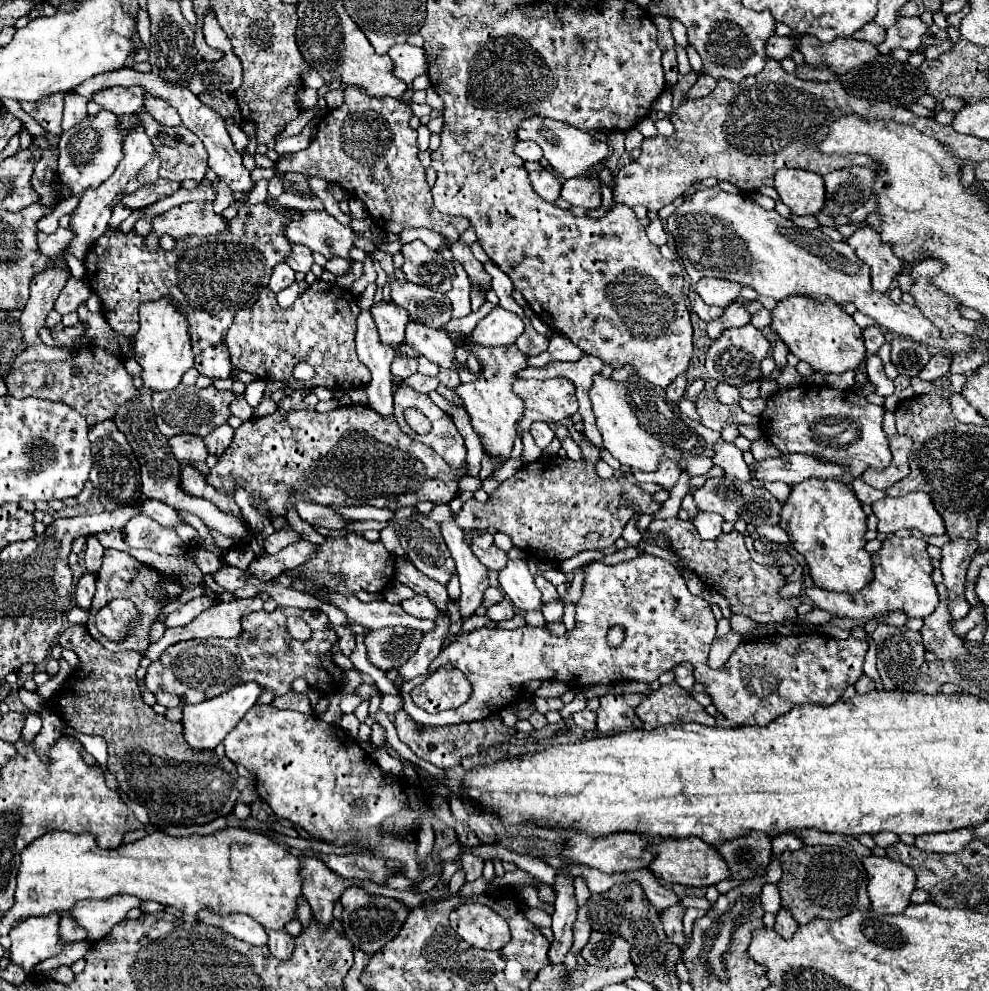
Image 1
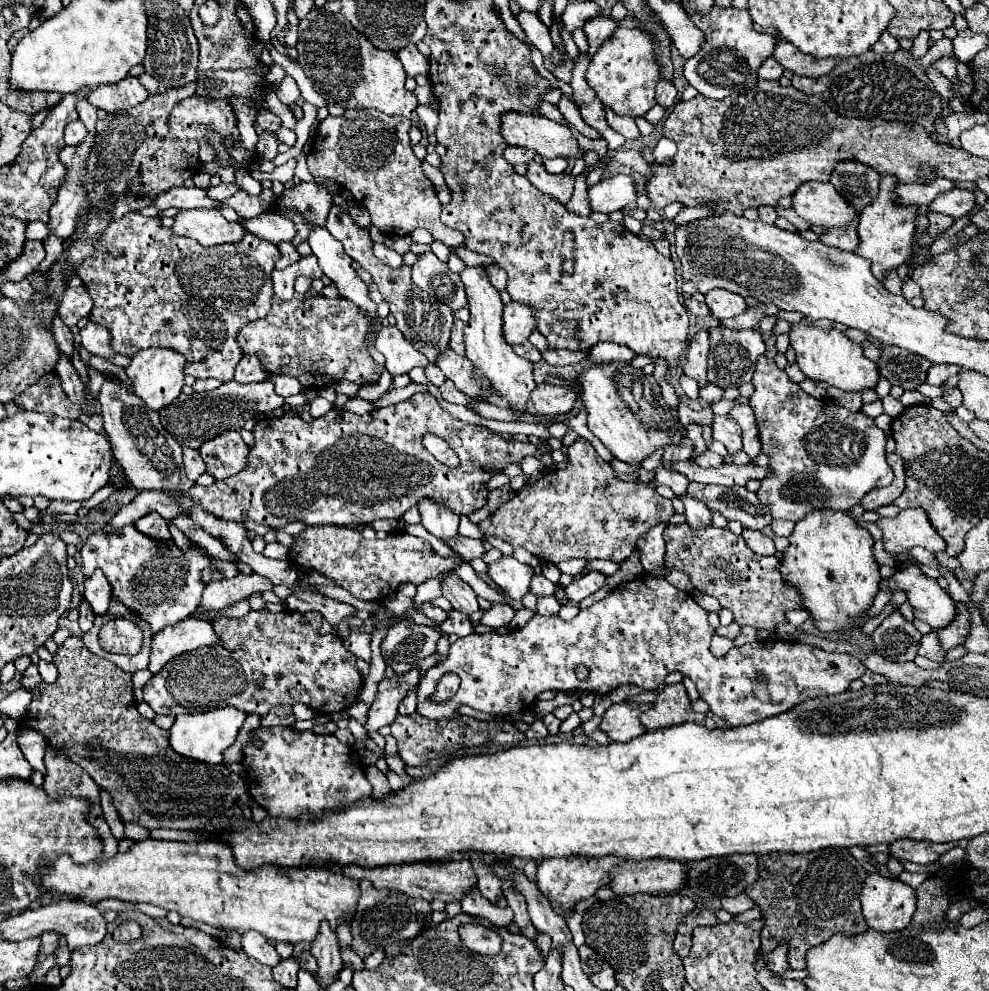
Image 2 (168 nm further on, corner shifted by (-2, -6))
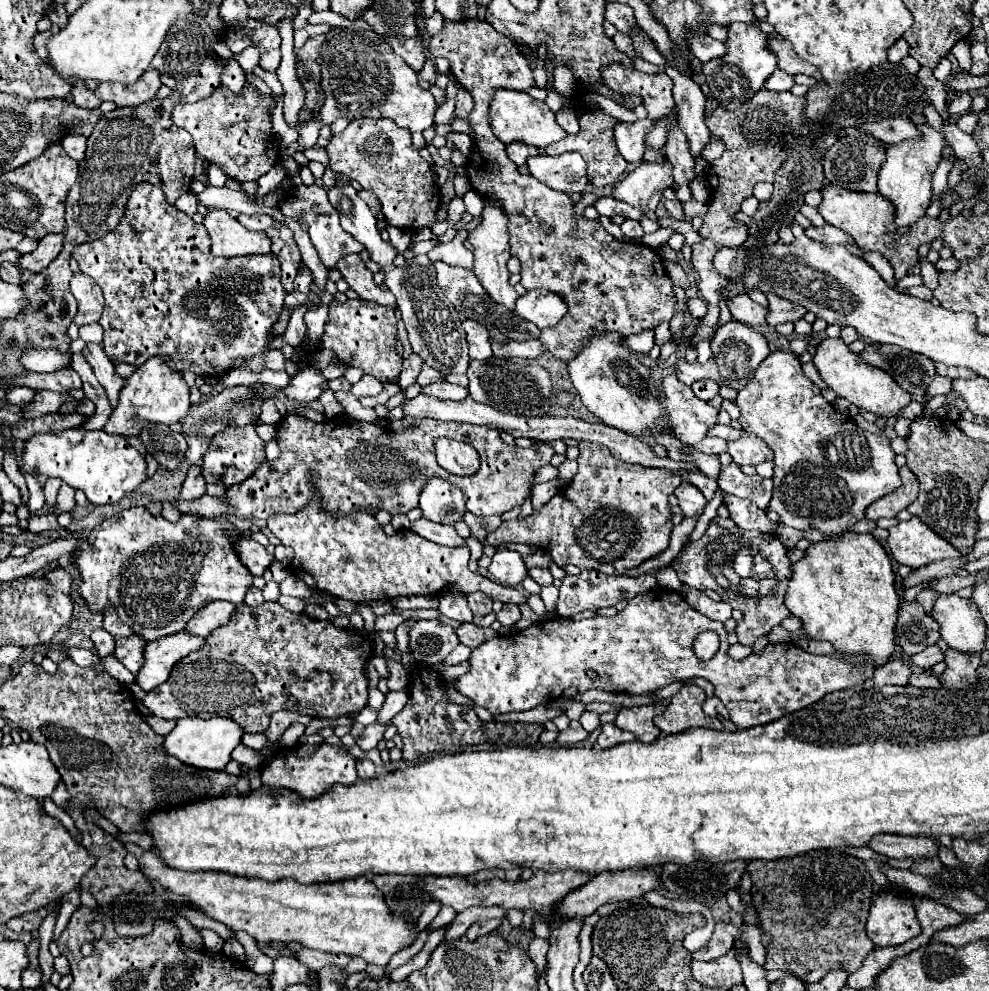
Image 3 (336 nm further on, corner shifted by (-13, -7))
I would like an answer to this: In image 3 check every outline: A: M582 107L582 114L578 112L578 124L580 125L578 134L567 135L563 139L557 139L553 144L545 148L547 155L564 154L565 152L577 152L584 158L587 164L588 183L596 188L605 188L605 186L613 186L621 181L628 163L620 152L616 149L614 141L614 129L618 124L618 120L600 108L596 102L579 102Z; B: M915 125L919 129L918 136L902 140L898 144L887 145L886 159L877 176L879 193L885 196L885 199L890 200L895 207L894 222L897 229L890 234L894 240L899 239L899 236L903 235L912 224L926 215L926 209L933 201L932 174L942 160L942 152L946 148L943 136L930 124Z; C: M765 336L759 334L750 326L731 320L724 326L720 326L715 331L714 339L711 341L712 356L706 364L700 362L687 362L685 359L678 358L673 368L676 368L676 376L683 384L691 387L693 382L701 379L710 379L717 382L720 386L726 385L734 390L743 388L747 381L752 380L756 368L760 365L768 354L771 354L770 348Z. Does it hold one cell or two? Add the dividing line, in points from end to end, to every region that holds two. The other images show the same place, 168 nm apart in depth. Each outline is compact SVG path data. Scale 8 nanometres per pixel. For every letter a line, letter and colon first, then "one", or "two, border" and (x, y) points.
A: one
B: one
C: one

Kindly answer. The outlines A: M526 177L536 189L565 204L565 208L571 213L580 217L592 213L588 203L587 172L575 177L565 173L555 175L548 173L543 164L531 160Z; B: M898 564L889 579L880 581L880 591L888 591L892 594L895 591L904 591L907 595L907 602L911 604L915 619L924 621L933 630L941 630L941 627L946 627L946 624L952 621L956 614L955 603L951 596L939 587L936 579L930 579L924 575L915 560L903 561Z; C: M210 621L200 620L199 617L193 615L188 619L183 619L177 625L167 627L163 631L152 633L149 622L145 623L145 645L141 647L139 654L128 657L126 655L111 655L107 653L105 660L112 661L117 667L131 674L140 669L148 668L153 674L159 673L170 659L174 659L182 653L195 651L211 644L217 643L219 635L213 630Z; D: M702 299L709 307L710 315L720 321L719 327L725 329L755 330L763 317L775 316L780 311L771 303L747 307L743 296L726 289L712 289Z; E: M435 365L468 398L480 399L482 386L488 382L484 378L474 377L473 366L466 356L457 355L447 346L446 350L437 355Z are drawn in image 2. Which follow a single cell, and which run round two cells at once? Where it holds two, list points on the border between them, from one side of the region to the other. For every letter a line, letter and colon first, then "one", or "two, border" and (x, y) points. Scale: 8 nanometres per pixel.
A: two, border (574, 177), (573, 192), (566, 201), (566, 204)
B: one
C: two, border (154, 634), (150, 645), (148, 667)
D: two, border (748, 308), (735, 316), (719, 320)
E: one

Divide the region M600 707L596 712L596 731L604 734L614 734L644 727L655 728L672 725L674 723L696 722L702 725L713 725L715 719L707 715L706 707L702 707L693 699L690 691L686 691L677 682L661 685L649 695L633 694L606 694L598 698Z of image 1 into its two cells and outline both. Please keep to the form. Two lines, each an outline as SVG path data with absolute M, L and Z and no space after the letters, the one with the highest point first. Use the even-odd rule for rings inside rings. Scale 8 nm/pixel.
M671 682L647 694L646 699L635 708L635 713L649 728L687 722L713 727L715 719L707 715L705 708L693 699L690 691L677 685L677 682Z
M643 693L606 694L598 698L600 707L596 712L596 731L614 734L645 727L635 708L646 699Z

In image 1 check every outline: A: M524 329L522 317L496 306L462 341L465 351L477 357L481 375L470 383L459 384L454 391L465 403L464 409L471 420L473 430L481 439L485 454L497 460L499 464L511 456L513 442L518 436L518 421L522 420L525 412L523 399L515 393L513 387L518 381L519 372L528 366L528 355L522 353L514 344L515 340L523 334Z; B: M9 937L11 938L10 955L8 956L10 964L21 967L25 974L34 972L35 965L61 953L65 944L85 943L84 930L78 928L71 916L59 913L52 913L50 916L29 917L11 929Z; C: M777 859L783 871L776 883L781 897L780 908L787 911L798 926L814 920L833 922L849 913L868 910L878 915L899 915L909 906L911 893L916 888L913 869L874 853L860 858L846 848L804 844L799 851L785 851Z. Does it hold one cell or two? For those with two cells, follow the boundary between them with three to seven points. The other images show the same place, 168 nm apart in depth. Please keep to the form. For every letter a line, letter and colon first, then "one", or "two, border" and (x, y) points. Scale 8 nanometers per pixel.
A: two, border (470, 335), (469, 338), (472, 341), (490, 346), (513, 344)
B: two, border (60, 914), (58, 936), (64, 944)
C: two, border (862, 858), (861, 862), (867, 882), (866, 894), (870, 909)

